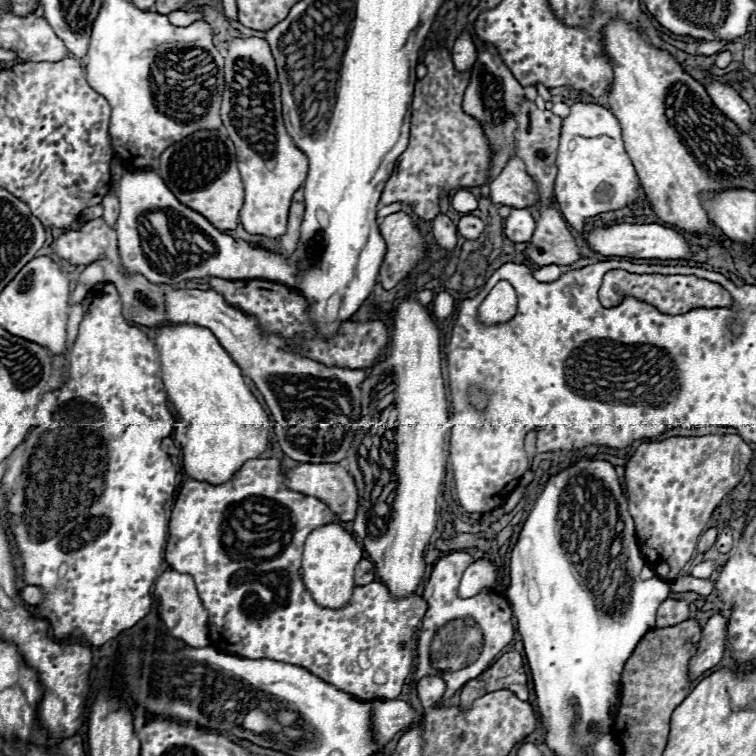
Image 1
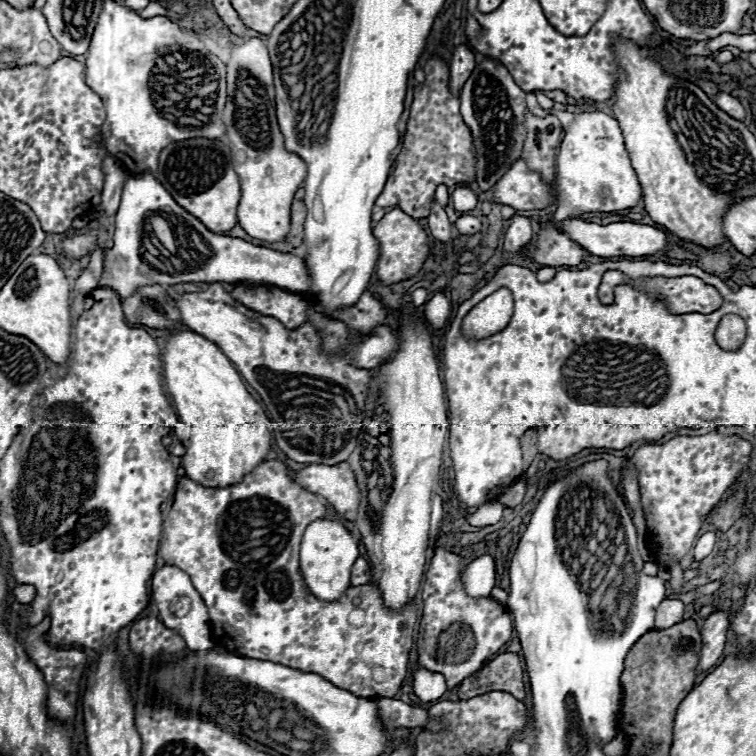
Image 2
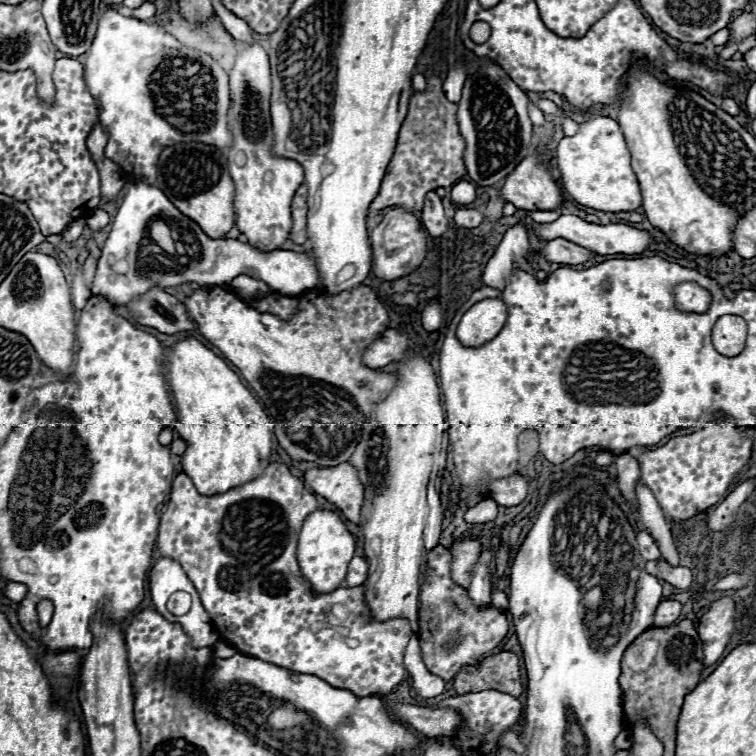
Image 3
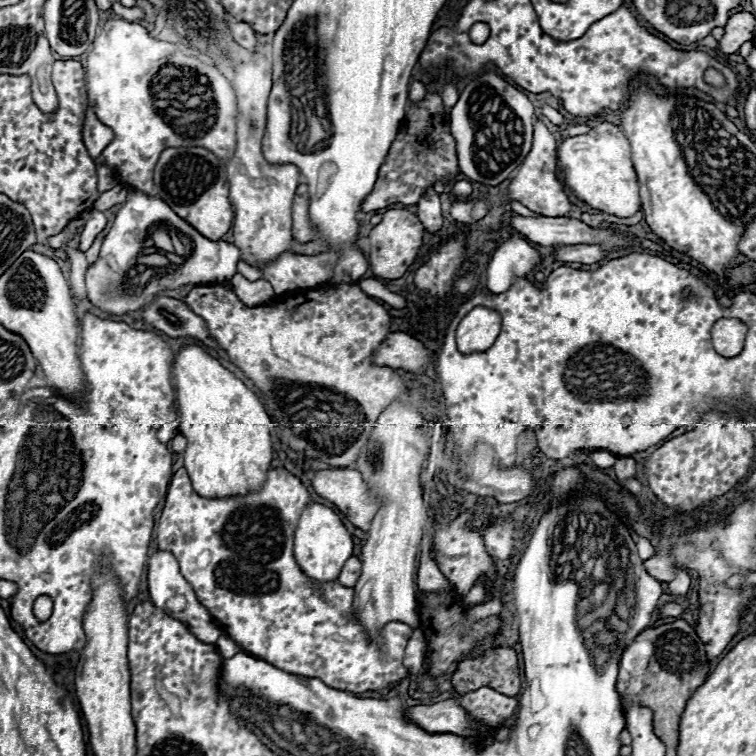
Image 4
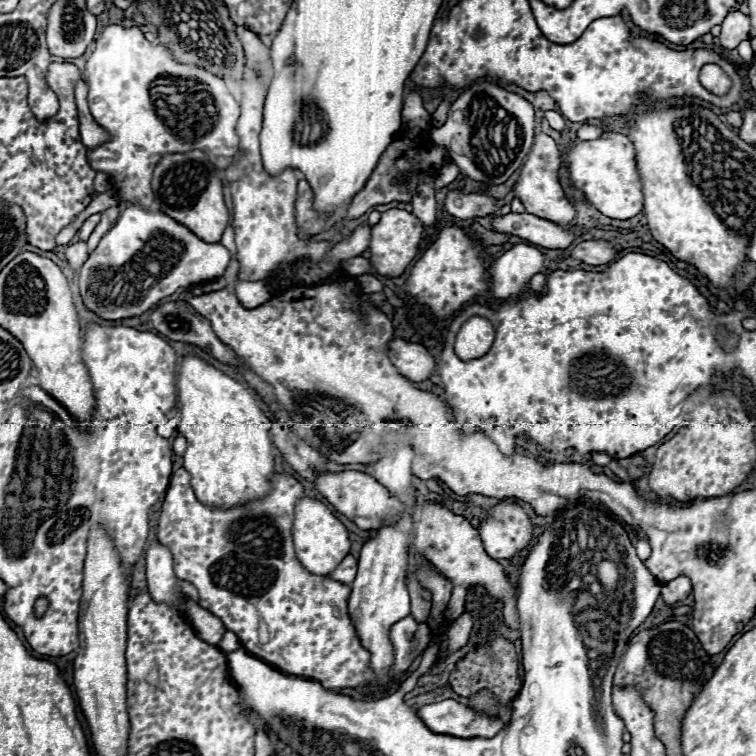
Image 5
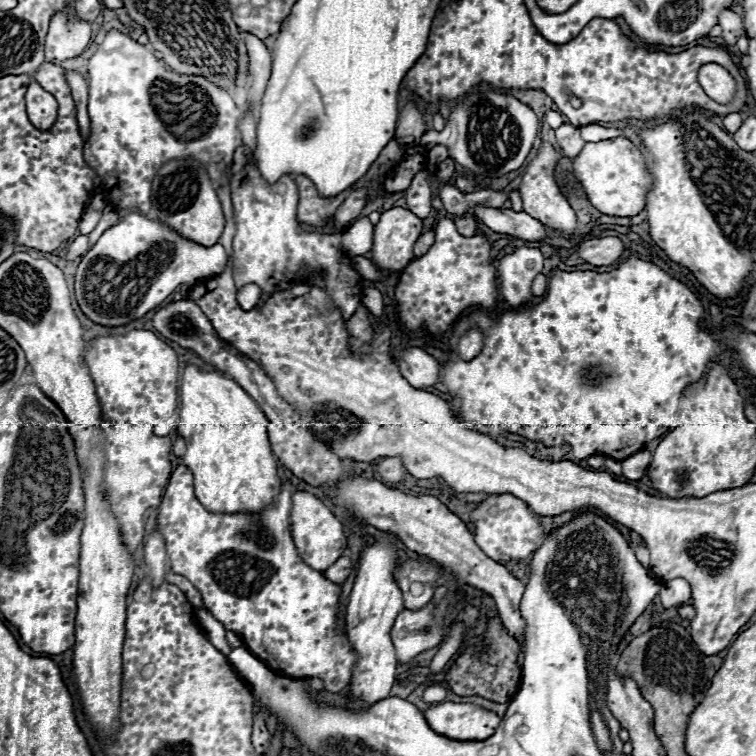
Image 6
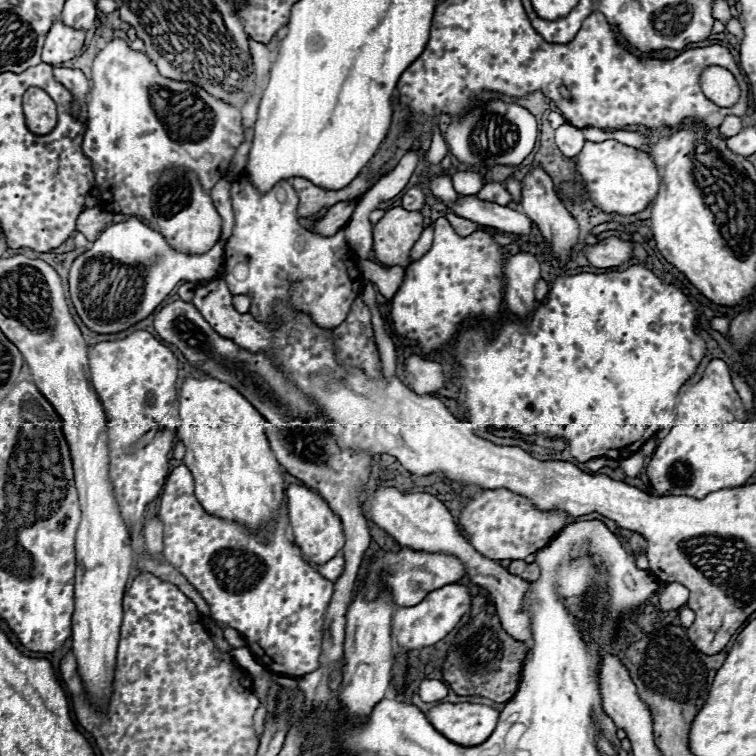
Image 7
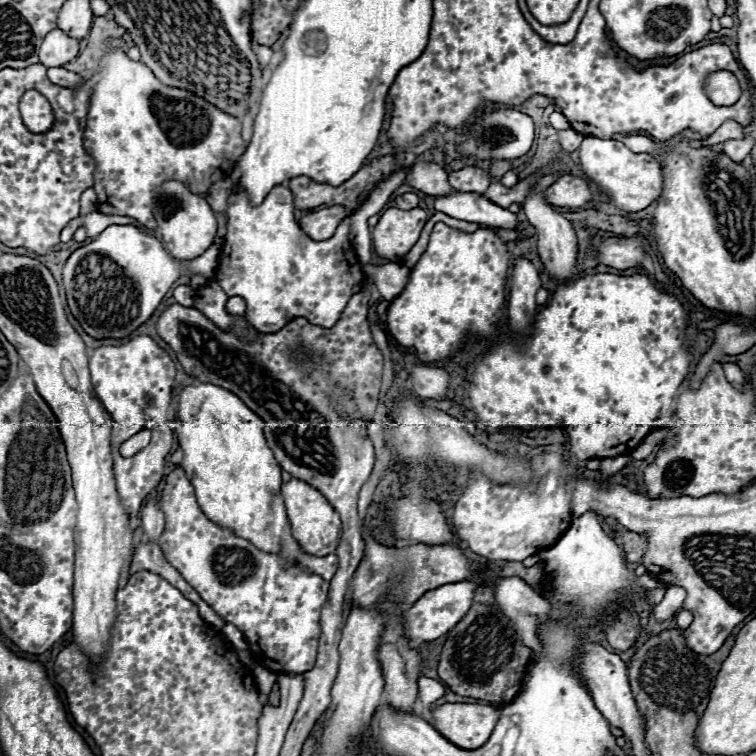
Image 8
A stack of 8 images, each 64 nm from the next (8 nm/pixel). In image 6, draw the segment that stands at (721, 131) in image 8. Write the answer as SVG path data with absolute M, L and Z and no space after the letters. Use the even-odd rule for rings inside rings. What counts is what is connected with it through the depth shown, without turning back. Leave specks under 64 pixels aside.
M728 114L724 120L722 120L722 128L730 134L734 134L738 128L742 126L742 116L740 114Z

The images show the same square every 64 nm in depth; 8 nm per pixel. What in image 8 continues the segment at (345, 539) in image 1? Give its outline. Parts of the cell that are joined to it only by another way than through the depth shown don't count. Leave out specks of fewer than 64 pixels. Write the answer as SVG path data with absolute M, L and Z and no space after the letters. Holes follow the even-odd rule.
M290 478L288 482L282 484L282 498L286 504L288 520L292 524L292 534L300 542L300 546L308 554L314 554L314 556L326 556L326 554L336 552L340 534L342 534L342 526L340 526L338 514L330 506L330 502L316 488L310 488L310 484L306 484L304 480L298 480L298 478Z

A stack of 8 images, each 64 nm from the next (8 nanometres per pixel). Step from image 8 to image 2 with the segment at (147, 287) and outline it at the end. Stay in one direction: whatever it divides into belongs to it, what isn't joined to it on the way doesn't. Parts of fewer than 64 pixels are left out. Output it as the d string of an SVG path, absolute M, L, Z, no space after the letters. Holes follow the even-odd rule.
M138 174L126 180L114 226L116 228L112 248L106 250L104 254L104 268L98 288L110 288L120 296L120 300L128 298L138 288L144 288L148 284L180 284L180 282L234 284L238 280L250 280L272 284L276 288L286 288L286 292L292 294L306 292L310 288L310 274L302 258L290 252L254 246L240 238L212 234L196 216L180 208L152 174ZM152 216L162 216L168 224L180 226L176 254L168 252L152 234L150 228Z

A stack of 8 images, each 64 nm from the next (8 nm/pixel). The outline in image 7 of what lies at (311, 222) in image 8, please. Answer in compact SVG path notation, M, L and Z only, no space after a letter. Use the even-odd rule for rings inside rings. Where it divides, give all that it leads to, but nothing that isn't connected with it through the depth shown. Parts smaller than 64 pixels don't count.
M350 202L334 204L334 208L330 208L326 214L312 220L312 232L320 236L334 236L350 220L354 208L356 206Z

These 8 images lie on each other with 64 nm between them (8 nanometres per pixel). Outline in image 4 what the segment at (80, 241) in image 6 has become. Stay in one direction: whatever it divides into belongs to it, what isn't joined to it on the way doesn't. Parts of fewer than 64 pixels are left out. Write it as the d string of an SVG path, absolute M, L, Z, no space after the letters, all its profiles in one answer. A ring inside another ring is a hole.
M66 248L66 254L68 254L68 260L70 260L72 290L78 298L86 298L86 290L84 290L84 272L88 268L86 254L82 250L74 250L74 248Z

